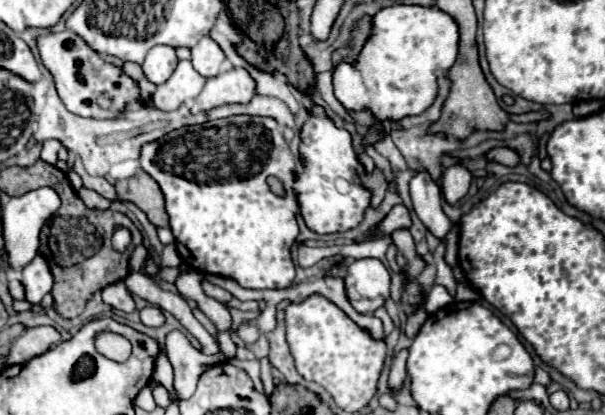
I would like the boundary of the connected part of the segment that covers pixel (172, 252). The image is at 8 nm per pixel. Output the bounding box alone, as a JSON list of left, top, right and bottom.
[160,244,182,267]

